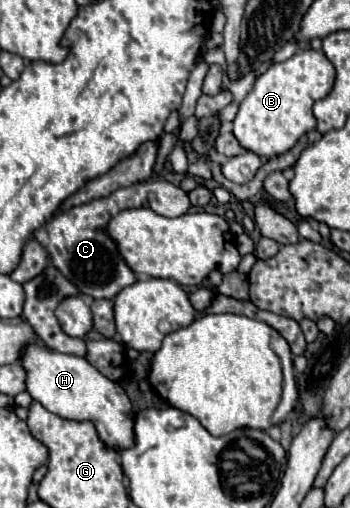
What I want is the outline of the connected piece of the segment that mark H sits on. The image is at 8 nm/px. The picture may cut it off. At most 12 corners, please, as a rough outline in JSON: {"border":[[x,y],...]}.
{"border":[[31,343],[29,395],[99,439],[135,445],[135,413],[119,383],[87,359]]}

